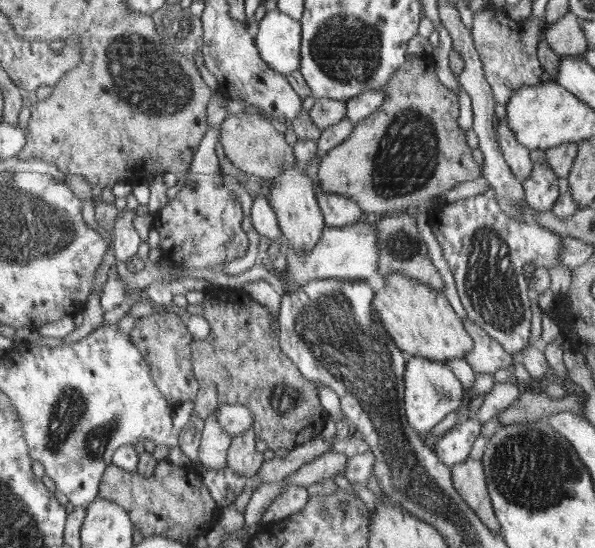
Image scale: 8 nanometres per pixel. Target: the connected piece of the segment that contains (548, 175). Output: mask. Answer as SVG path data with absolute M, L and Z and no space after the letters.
M548 160L544 163L534 163L534 169L530 178L523 182L526 188L525 202L531 205L531 208L537 212L553 211L555 203L559 198L559 177L557 173L552 169Z

